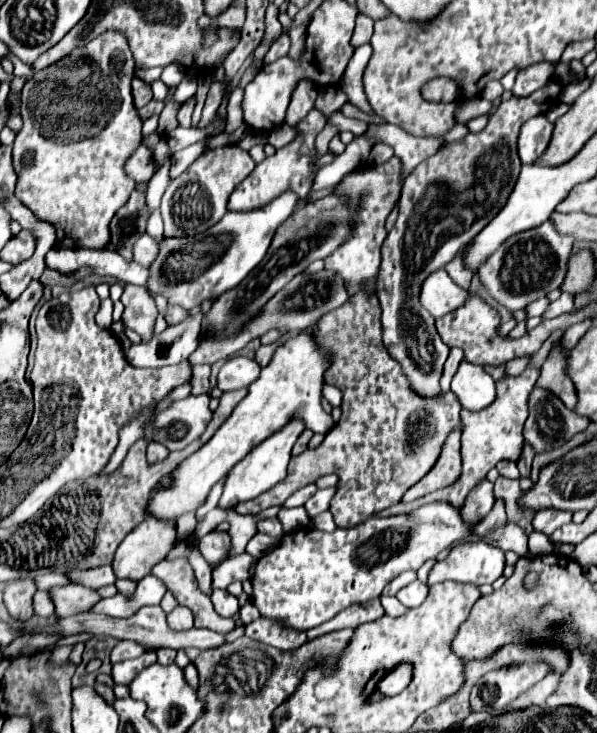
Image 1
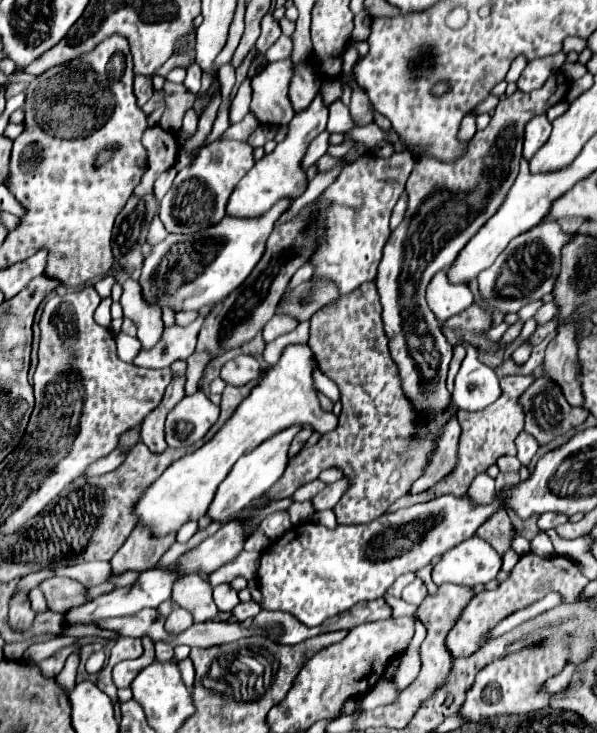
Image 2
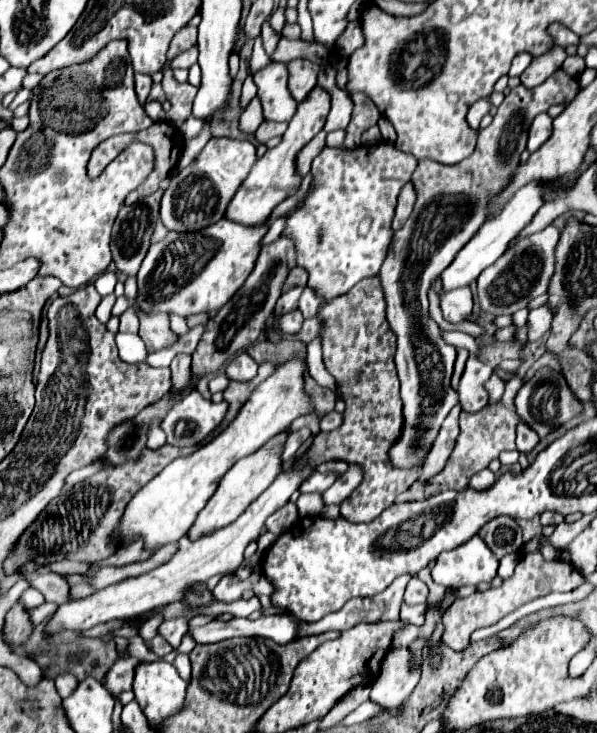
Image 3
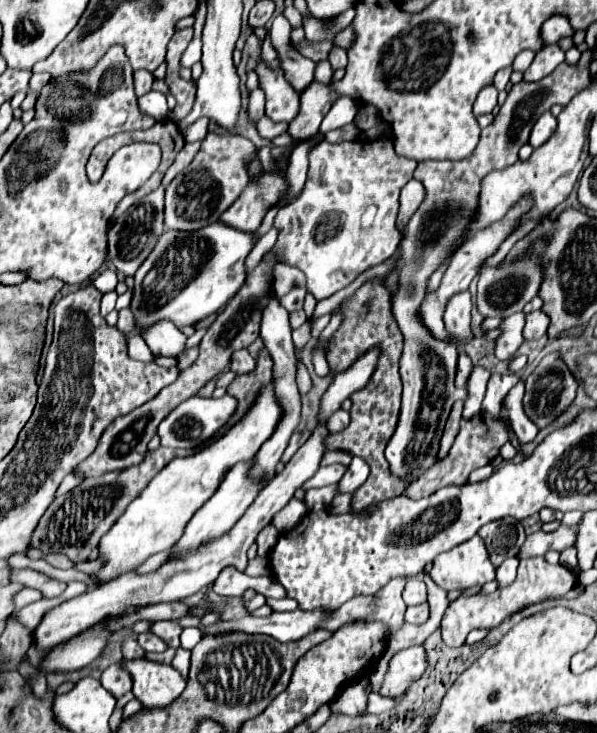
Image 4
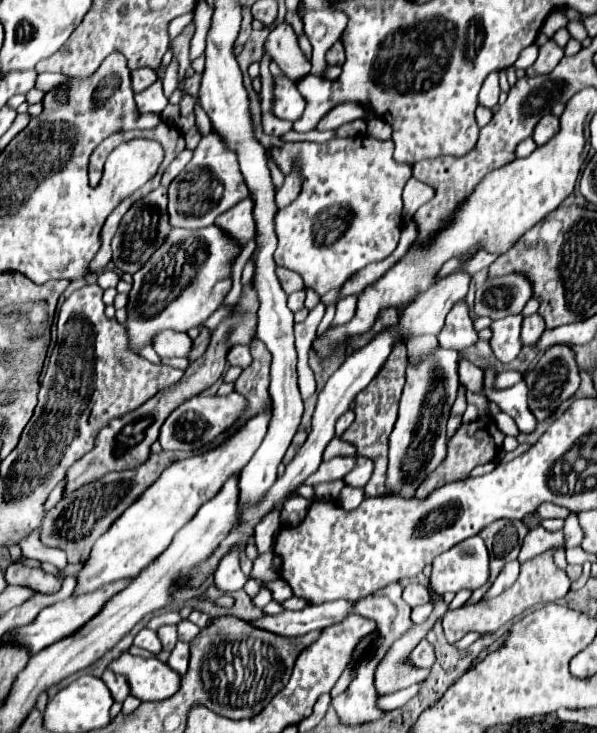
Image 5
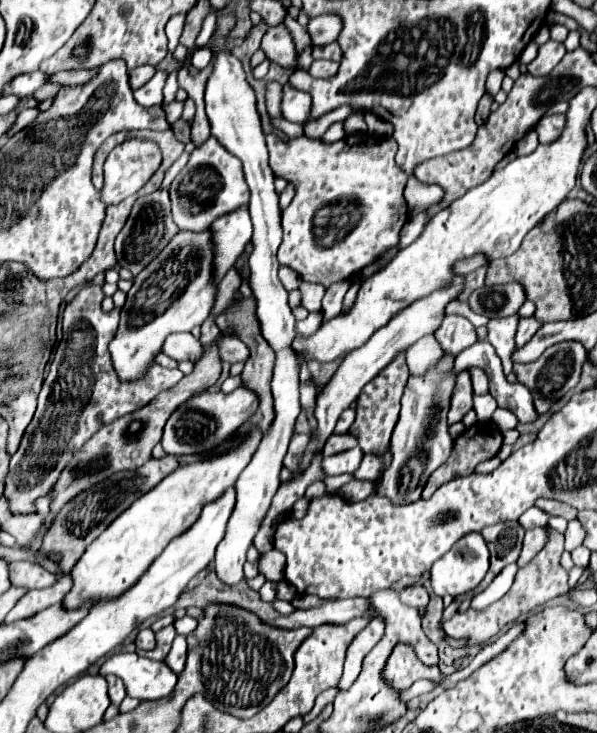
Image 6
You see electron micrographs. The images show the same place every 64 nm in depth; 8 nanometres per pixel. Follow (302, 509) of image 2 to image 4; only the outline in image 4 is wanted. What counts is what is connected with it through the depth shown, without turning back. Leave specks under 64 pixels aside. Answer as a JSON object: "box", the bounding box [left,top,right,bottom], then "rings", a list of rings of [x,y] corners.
{"box":[304,484,338,510],"rings":[[[330,484],[330,486],[324,486],[324,488],[312,488],[312,490],[306,492],[304,502],[306,502],[308,510],[328,508],[336,494],[338,494],[338,484]]]}

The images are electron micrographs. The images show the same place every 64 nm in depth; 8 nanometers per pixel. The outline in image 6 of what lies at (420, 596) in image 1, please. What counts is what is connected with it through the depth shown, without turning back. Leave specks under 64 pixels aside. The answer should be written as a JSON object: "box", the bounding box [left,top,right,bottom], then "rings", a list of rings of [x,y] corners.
{"box":[400,586,428,608],"rings":[[[412,586],[412,588],[404,588],[400,592],[400,600],[408,606],[414,608],[424,608],[428,604],[428,590],[424,586]]]}

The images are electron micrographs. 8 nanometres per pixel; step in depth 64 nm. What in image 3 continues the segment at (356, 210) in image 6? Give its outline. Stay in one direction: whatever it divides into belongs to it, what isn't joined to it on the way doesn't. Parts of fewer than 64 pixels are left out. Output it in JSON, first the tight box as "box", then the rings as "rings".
{"box":[282,142,416,298],"rings":[[[380,142],[372,146],[346,148],[322,148],[322,152],[312,162],[312,182],[306,200],[288,218],[282,236],[294,242],[296,266],[308,272],[308,286],[318,298],[336,298],[346,294],[358,280],[378,274],[382,262],[392,244],[392,218],[396,208],[396,198],[400,188],[412,178],[416,170],[416,160],[410,154],[398,152],[392,144]]]}

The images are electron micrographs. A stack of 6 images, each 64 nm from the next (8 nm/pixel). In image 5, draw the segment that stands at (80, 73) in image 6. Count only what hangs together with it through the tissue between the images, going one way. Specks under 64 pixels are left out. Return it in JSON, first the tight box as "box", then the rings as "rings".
{"box":[36,74,70,90],"rings":[[[40,74],[38,82],[36,82],[36,88],[38,90],[52,90],[52,88],[58,88],[66,80],[70,80],[70,76],[64,76],[64,74]]]}

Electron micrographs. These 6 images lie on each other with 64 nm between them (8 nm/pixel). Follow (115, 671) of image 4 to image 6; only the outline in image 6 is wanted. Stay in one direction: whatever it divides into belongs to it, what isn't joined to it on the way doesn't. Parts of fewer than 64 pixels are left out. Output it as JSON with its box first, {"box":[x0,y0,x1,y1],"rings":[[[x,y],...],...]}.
{"box":[106,676,126,706],"rings":[[[106,676],[106,680],[108,680],[108,696],[110,696],[110,702],[114,706],[118,706],[124,700],[124,696],[126,696],[124,684],[116,676]]]}

